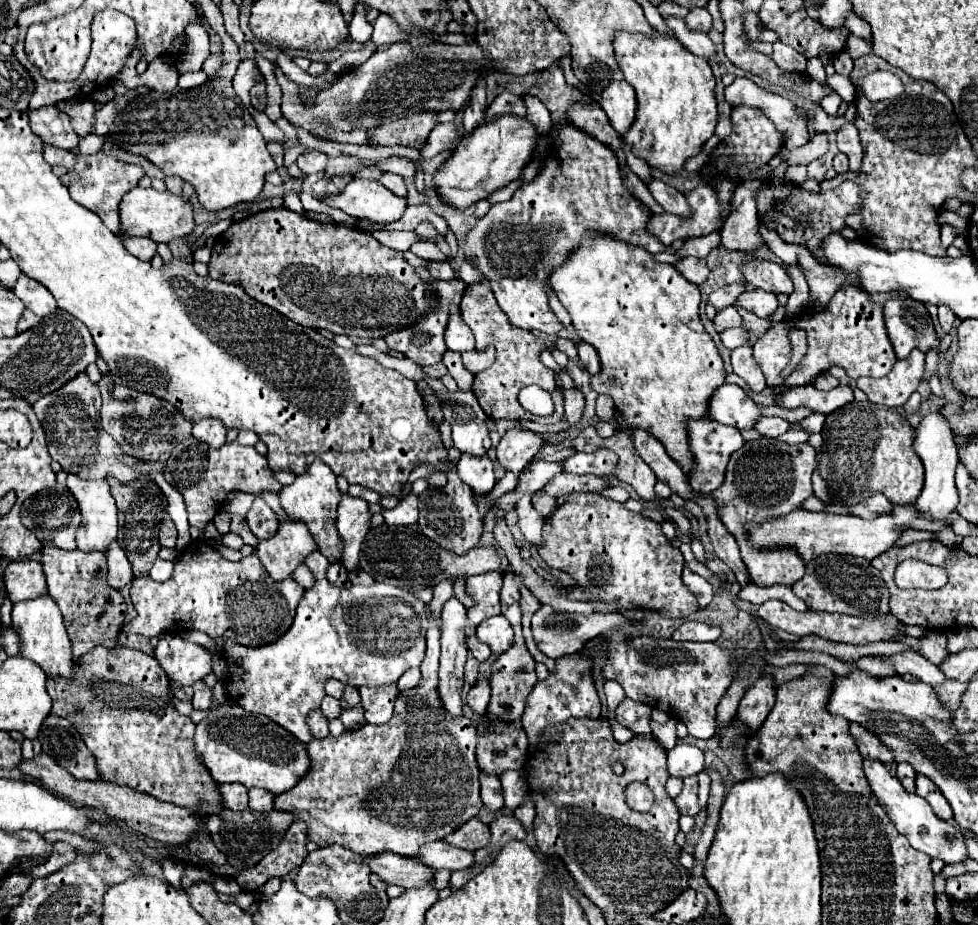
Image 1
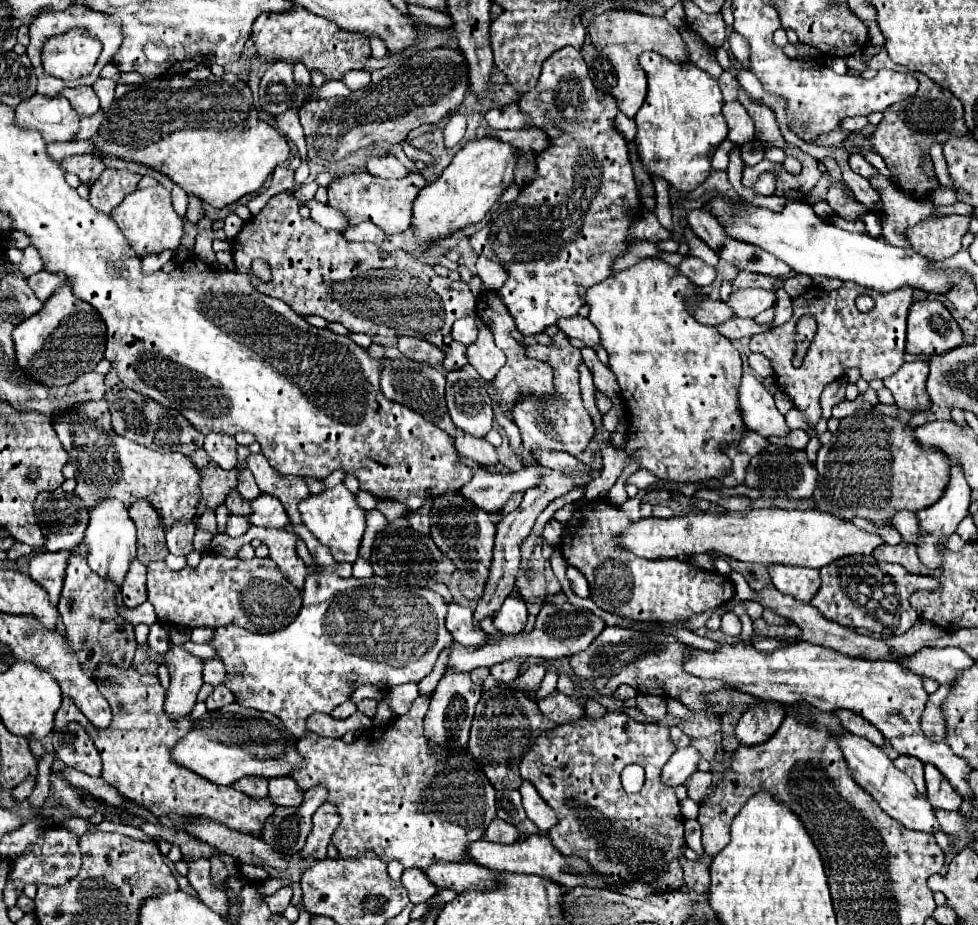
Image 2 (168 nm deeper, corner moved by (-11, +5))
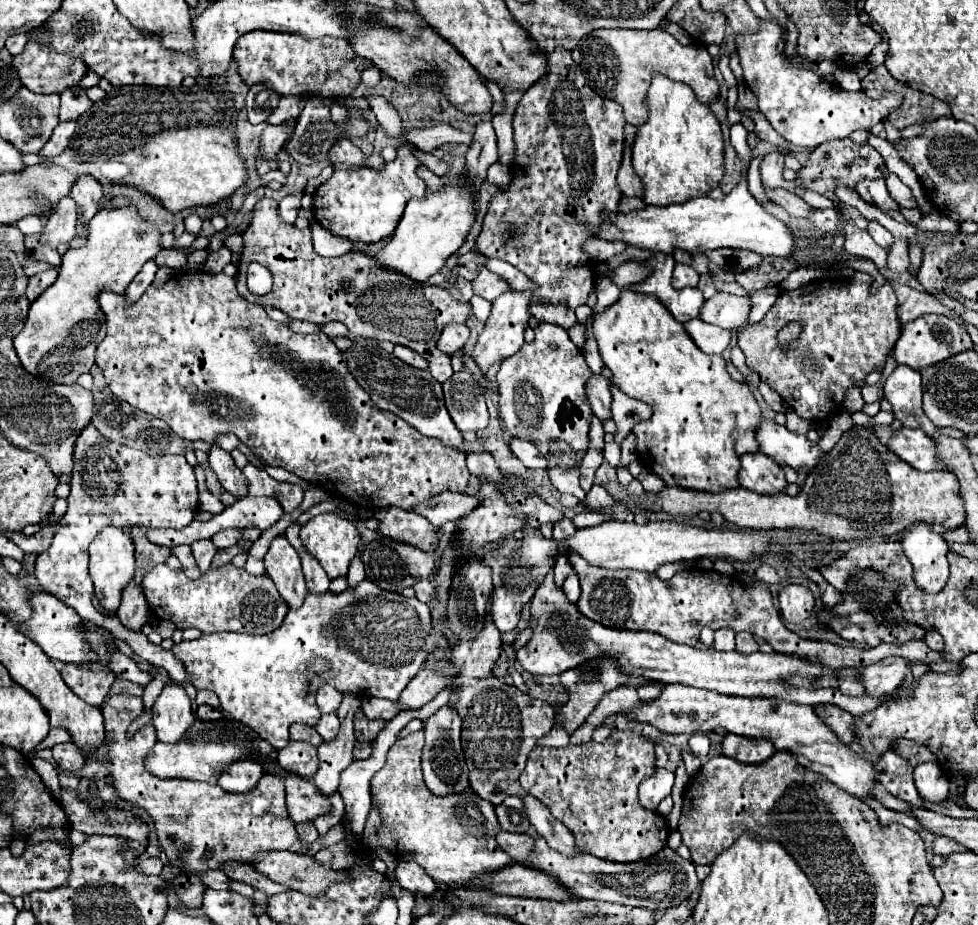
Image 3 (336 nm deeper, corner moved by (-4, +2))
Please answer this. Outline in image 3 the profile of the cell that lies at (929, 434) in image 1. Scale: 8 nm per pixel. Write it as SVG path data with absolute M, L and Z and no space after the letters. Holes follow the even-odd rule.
M913 523L901 545L913 565L915 585L925 593L939 593L949 577L949 545L943 537L933 533L927 523Z

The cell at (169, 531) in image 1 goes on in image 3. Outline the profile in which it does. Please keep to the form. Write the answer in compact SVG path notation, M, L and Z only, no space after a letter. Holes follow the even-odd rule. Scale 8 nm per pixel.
M179 545L179 547L173 547L173 549L171 549L171 553L179 557L179 561L183 563L183 569L187 569L187 567L195 567L195 565L197 565L189 545Z

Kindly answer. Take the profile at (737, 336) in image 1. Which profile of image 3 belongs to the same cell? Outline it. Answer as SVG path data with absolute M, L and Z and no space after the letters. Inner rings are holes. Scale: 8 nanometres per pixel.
M701 319L687 321L683 327L703 353L723 353L723 349L729 345L731 339L731 331L703 323Z

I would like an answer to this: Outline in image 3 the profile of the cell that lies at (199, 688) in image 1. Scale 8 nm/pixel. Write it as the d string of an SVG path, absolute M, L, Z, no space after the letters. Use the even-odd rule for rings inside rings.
M201 705L201 707L197 707L197 717L203 721L219 721L221 713L209 705Z

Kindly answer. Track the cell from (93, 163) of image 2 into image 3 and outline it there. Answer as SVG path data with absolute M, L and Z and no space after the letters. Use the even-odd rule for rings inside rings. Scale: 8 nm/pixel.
M79 175L77 183L73 185L71 199L77 203L77 213L85 225L85 231L89 229L89 221L99 211L97 201L103 197L103 187L89 175Z

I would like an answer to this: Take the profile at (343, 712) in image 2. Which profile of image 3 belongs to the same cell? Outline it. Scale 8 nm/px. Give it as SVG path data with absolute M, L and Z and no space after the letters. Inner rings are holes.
M329 713L329 715L323 715L317 723L317 733L325 739L325 741L331 741L333 737L337 737L337 729L339 729L339 717L335 713Z

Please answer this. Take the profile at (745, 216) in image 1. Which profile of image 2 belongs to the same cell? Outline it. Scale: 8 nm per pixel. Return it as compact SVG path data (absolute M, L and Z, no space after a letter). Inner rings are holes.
M772 172L760 174L760 178L758 178L758 182L752 186L752 190L754 190L758 196L774 196L774 190L776 190L774 174L772 174Z

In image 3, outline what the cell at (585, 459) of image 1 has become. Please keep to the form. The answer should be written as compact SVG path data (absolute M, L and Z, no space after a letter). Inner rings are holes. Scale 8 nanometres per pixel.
M513 437L511 443L509 443L509 449L511 453L529 469L543 469L547 465L545 457L537 451L537 447L525 439L519 439L519 437Z

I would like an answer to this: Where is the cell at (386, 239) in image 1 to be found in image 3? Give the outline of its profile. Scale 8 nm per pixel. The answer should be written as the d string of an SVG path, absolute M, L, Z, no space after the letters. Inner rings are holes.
M311 223L311 235L313 235L313 247L315 253L321 257L337 257L337 255L345 255L353 249L355 243L335 237L333 233L327 233L327 229L321 229L319 223Z

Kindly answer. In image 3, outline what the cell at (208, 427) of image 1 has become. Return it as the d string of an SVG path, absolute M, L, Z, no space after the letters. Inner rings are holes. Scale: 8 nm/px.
M213 447L209 451L209 465L215 471L215 475L219 477L219 483L223 485L225 491L233 493L237 499L247 495L247 481L245 475L241 473L241 469L237 469L237 465L233 463L231 455L219 447Z

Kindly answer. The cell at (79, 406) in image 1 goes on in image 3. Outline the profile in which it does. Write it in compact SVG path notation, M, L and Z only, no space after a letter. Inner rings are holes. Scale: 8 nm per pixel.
M89 425L77 439L75 445L75 469L71 481L71 495L67 497L67 513L57 525L57 533L45 551L49 559L39 555L35 563L35 577L41 587L61 599L65 605L73 607L81 619L91 619L99 627L109 629L115 637L127 641L137 655L145 661L163 667L175 681L189 681L183 665L175 659L173 653L161 649L161 645L149 643L147 635L131 633L121 625L115 617L105 617L97 613L91 603L93 583L87 573L87 547L93 537L105 527L153 527L153 529L183 529L195 519L197 513L197 481L193 475L193 467L185 461L183 455L163 455L151 457L137 449L117 445L101 437L101 433Z

